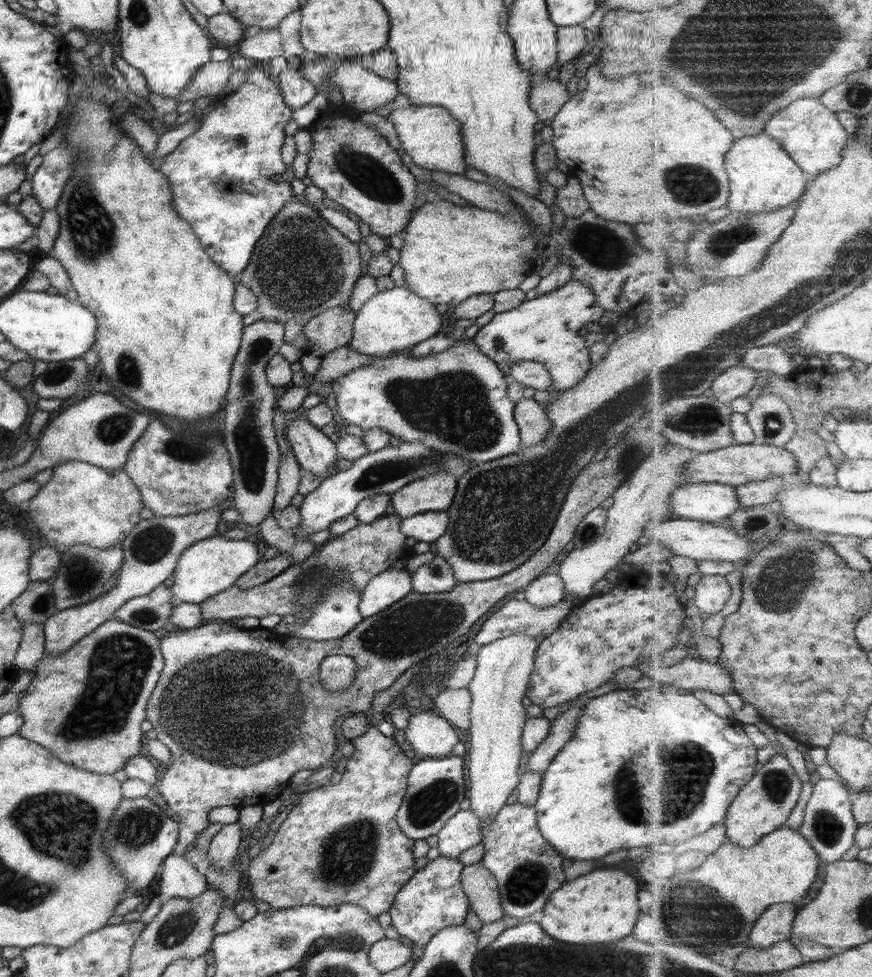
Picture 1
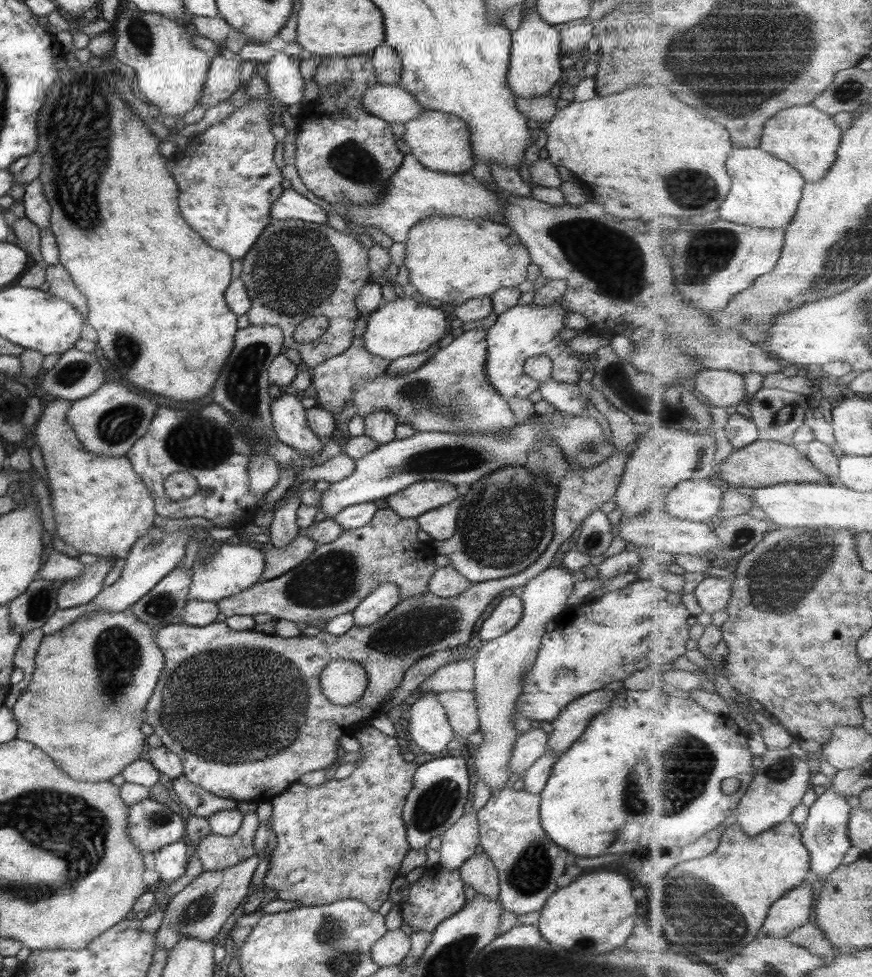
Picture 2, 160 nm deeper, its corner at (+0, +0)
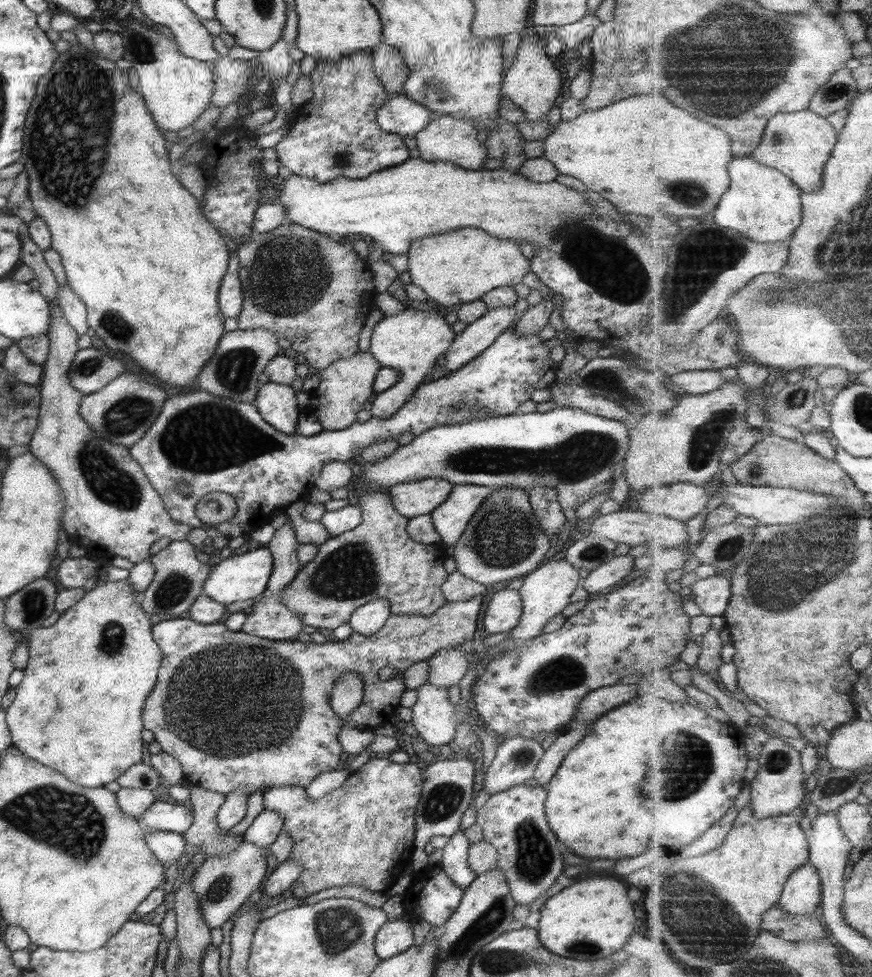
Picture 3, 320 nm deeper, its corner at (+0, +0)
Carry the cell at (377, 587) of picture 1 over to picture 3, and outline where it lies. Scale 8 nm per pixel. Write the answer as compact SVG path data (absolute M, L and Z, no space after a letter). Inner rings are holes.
M377 599L353 611L348 626L361 636L373 636L389 619L391 608L387 600Z

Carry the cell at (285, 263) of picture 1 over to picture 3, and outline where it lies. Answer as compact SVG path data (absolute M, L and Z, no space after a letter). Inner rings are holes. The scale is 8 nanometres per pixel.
M285 219L277 228L270 232L261 235L251 235L251 239L238 246L236 253L238 254L238 279L240 280L242 294L241 310L236 316L237 330L253 330L256 328L268 330L276 339L278 348L283 350L291 348L297 354L301 354L305 358L305 364L309 366L311 372L325 370L332 362L351 358L358 351L358 336L366 318L374 308L374 298L377 293L374 289L374 278L368 269L367 261L356 255L350 248L349 242L336 241L335 239L325 237L325 235L313 233Z

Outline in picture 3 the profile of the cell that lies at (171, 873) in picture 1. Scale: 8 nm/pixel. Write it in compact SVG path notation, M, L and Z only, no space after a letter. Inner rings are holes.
M143 831L147 848L161 864L170 866L182 854L184 840L176 832Z

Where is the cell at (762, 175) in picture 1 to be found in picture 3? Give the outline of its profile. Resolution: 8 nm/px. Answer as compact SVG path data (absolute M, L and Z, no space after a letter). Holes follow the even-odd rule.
M737 158L729 164L730 189L722 196L711 218L723 228L733 228L761 243L789 242L804 218L802 190L785 173L752 158Z

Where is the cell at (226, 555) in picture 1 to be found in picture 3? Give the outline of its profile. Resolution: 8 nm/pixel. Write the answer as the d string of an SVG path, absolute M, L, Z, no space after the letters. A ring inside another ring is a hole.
M267 546L259 547L253 551L247 550L241 554L231 554L225 560L214 565L209 577L203 584L204 594L213 602L226 608L229 604L239 603L241 600L251 600L262 595L273 568L273 557Z

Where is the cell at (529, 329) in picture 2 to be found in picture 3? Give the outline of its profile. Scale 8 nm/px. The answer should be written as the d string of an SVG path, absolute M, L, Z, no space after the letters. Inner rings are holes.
M512 324L493 341L493 344L490 344L479 356L467 364L461 365L461 368L447 373L447 376L434 382L429 381L419 385L408 401L386 419L371 416L365 422L355 421L344 429L321 430L313 436L301 436L296 433L286 435L277 432L260 417L254 403L215 396L201 389L183 391L183 394L165 399L161 412L153 424L135 444L128 448L128 451L132 459L139 463L153 490L161 496L161 502L171 520L186 524L190 528L201 528L207 531L209 526L201 524L195 516L195 503L204 494L215 491L224 492L235 499L237 510L224 525L215 526L213 529L227 539L237 538L237 536L247 539L253 529L269 525L274 510L283 511L292 502L307 498L308 492L314 487L314 482L319 476L321 467L328 462L335 460L347 462L349 458L356 456L374 442L397 441L402 432L409 432L415 437L430 428L443 426L450 414L454 412L454 408L460 408L460 406L476 408L483 419L486 416L507 416L513 413L521 402L529 400L533 390L551 388L556 381L557 364L548 357L551 347L547 347L542 342L543 340L539 339L537 334L526 334L526 336L514 334L514 324ZM178 484L184 484L184 489L178 489Z

